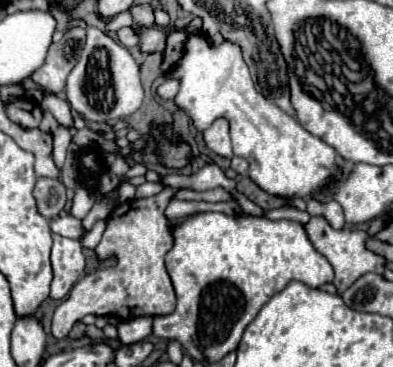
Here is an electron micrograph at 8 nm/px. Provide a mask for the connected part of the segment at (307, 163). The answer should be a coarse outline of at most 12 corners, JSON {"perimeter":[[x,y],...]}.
{"perimeter":[[190,36],[170,76],[198,130],[230,120],[264,192],[344,182],[338,152],[254,90],[232,42]]}

